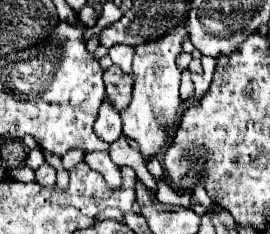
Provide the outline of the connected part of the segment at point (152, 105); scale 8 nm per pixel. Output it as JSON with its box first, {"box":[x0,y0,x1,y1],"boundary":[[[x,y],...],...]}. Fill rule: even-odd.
{"box":[122,24,188,162],"boundary":[[[184,24],[184,26],[178,26],[172,34],[164,36],[156,42],[136,46],[136,56],[134,56],[134,64],[132,64],[132,72],[136,78],[134,96],[132,96],[128,110],[124,110],[124,114],[122,114],[122,124],[124,124],[124,134],[140,146],[140,154],[142,154],[144,162],[152,160],[154,156],[158,156],[158,152],[162,148],[170,146],[172,132],[178,126],[182,100],[178,96],[180,70],[176,68],[176,56],[182,52],[182,40],[186,36],[188,36],[188,32],[186,32],[186,24]]]}

